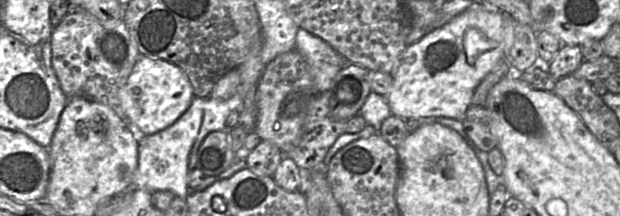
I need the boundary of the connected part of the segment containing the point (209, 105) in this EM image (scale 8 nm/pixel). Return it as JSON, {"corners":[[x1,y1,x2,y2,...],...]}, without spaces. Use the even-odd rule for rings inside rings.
{"corners":[[238,94,227,100,214,99,211,97,205,98,203,120,200,131,192,146,188,170,189,173,197,167,197,153,204,139,212,132,226,130,226,119,232,111,233,107,243,101]]}

